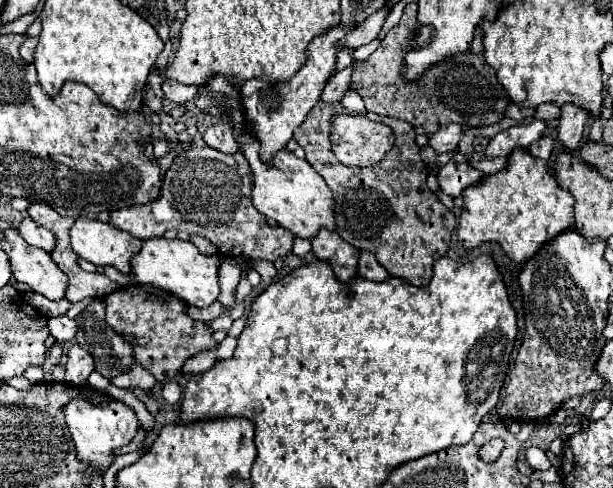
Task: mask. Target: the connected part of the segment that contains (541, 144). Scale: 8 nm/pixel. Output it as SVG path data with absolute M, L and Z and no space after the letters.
M543 136L535 144L531 144L531 148L527 148L527 152L531 152L531 156L537 156L541 160L549 160L551 150L553 150L553 138L551 136Z

